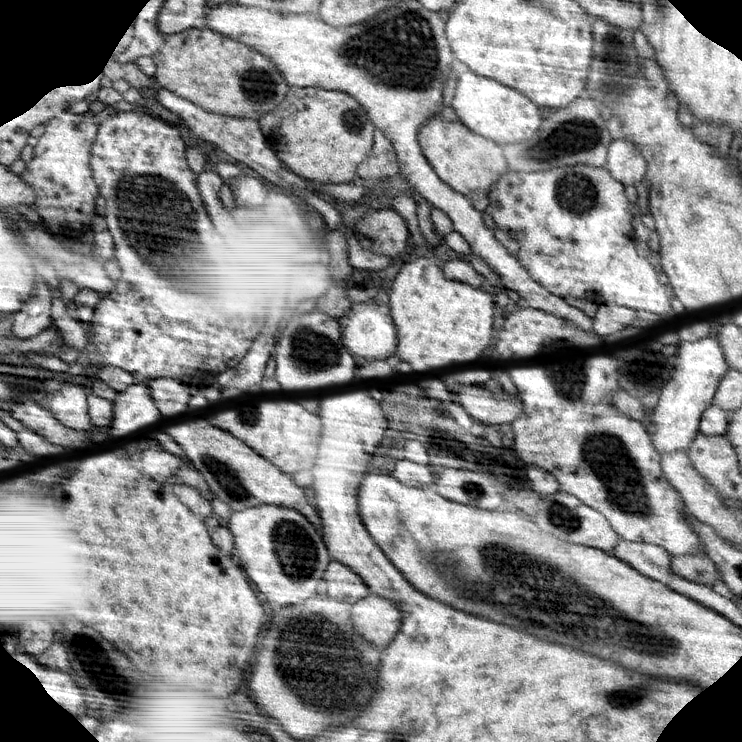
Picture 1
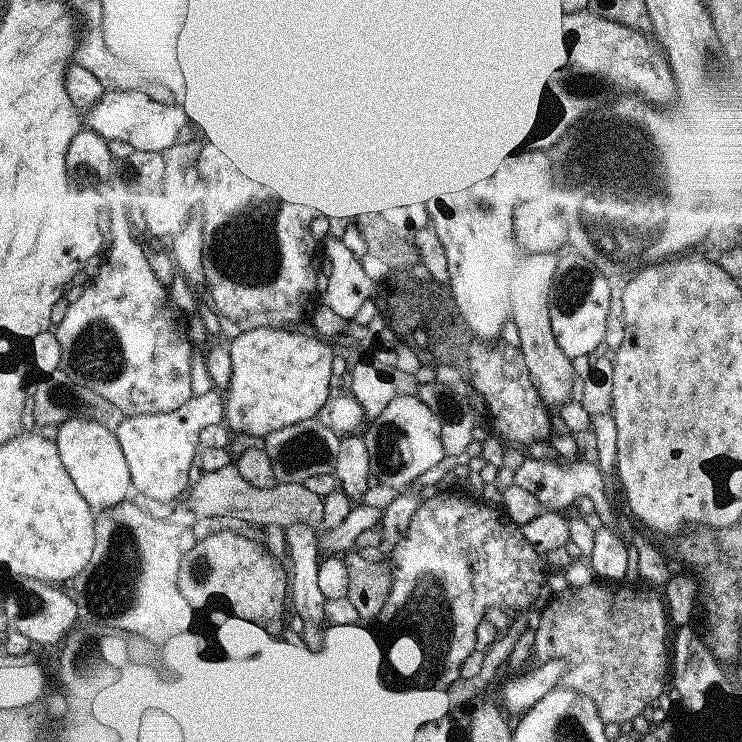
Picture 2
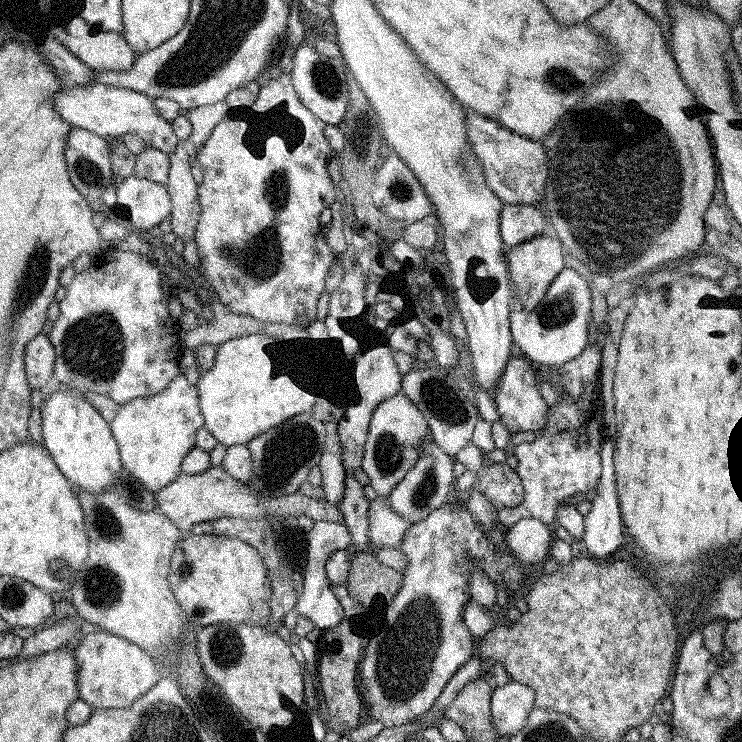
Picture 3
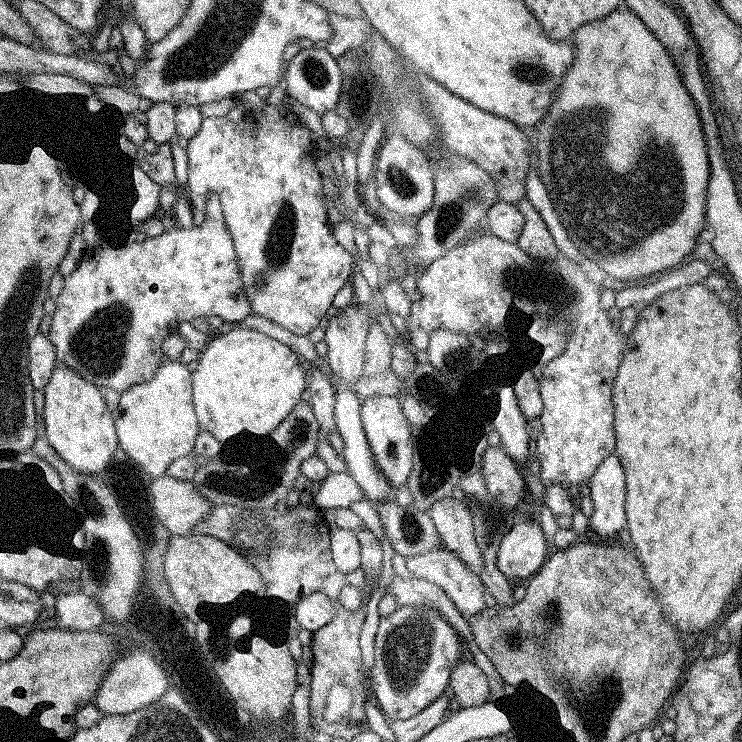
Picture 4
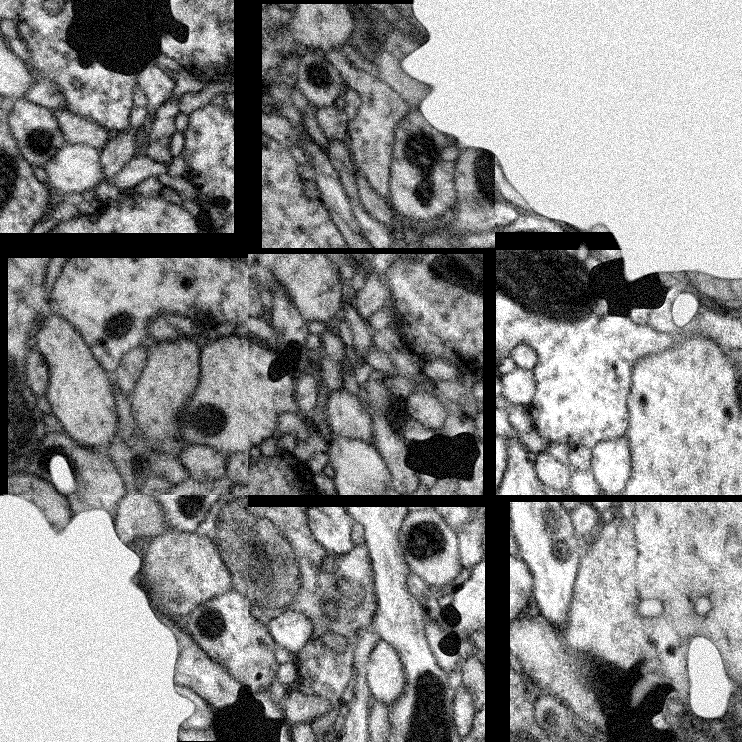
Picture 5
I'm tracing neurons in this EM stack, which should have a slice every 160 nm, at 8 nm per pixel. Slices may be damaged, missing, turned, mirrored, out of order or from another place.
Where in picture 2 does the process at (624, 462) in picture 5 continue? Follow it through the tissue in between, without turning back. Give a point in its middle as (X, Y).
(609, 555)

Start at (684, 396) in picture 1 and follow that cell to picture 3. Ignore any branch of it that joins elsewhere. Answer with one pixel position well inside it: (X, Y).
(109, 111)

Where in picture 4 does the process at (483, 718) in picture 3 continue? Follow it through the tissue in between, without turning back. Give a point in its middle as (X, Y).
(470, 687)

